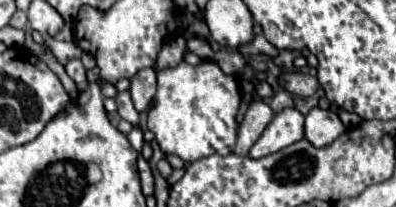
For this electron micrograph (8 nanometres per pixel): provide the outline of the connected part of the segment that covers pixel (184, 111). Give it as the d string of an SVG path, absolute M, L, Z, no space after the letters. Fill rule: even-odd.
M180 61L178 67L156 71L158 91L148 111L148 129L156 135L160 149L166 155L178 155L182 161L196 161L212 153L228 155L236 145L236 113L240 109L238 79L226 75L214 61L188 65Z

